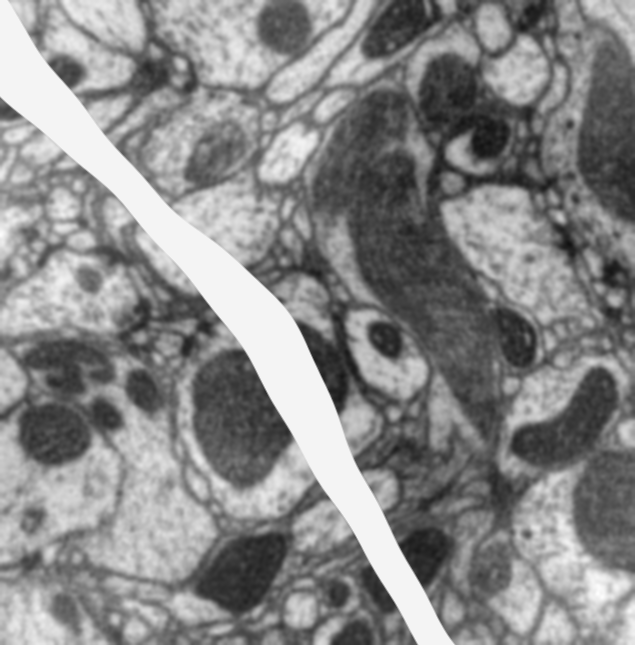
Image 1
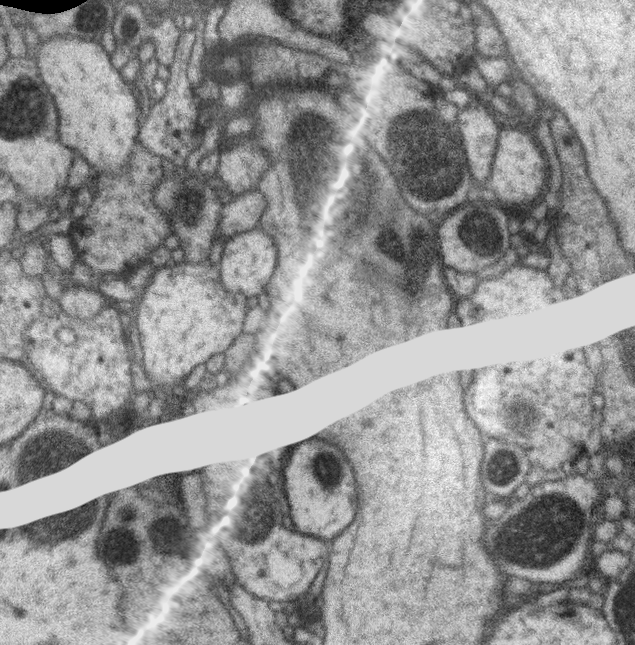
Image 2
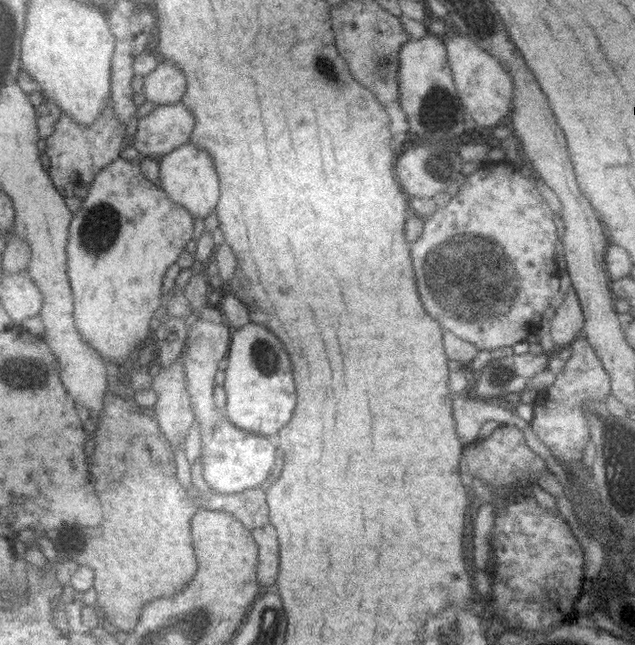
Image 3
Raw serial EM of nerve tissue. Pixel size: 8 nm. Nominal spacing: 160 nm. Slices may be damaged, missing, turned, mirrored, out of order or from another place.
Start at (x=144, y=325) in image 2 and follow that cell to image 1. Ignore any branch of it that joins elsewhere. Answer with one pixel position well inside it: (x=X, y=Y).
(x=230, y=225)

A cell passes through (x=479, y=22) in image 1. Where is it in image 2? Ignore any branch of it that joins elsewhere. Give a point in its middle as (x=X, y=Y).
(x=480, y=132)

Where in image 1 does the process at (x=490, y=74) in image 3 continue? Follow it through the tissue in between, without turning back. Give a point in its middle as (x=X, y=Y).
(x=522, y=74)

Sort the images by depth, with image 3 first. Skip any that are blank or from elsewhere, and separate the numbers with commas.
3, 2, 1

